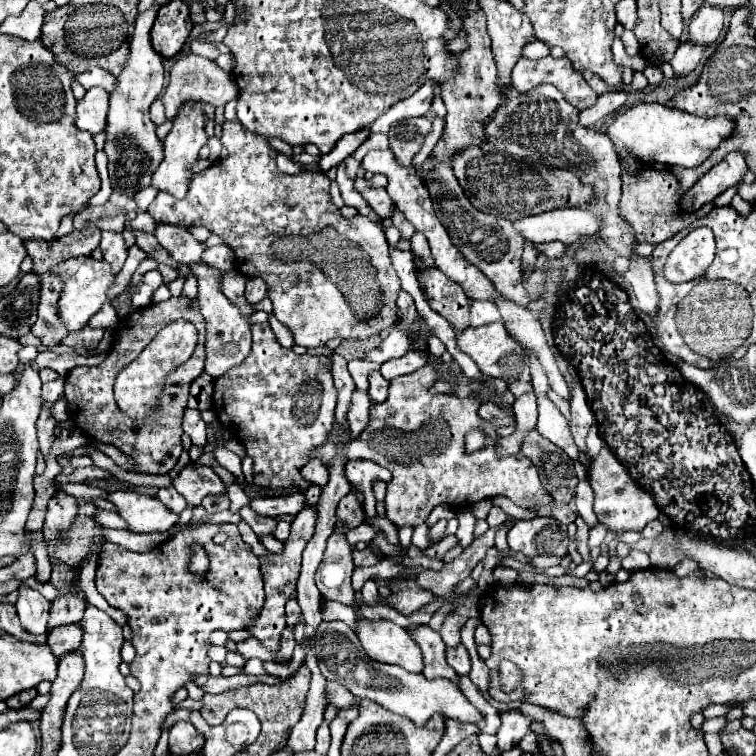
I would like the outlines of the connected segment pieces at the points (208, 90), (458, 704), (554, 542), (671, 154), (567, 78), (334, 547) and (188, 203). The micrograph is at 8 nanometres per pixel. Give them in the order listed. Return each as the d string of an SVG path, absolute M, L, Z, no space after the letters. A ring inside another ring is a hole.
M186 53L170 69L170 81L162 95L162 103L164 103L166 118L174 119L178 107L184 101L202 101L202 103L210 103L212 107L224 107L228 101L236 97L238 97L238 89L232 79L232 73L222 71L214 61L208 61L194 53Z
M342 621L322 623L322 627L314 637L314 649L320 659L320 671L328 681L336 681L344 685L352 695L360 699L376 701L382 707L390 709L392 713L408 717L418 725L426 723L432 715L442 715L446 719L454 719L460 723L478 723L484 719L484 715L462 695L458 685L452 683L450 679L442 679L442 677L426 679L422 673L406 673L398 665L384 665L372 661L362 651L356 633Z
M536 517L532 521L518 521L508 533L508 545L512 551L520 551L526 557L536 555L568 555L566 525L552 517Z
M640 103L620 113L612 121L612 125L608 127L608 137L622 141L630 153L638 155L646 163L698 167L702 161L710 157L714 149L718 149L722 141L730 139L734 131L736 131L736 123L726 115L706 119L660 103Z
M548 55L538 61L522 57L512 71L512 83L514 89L518 89L520 93L526 93L542 83L552 83L576 109L586 109L594 105L598 99L598 95L590 89L584 77L578 71L574 71L572 63L566 57L554 59Z
M334 531L328 539L324 559L316 571L316 583L318 583L322 597L336 599L340 603L354 607L357 618L362 619L364 615L354 605L354 589L350 585L352 571L354 571L352 547L340 531Z
M226 121L222 125L222 145L228 149L228 157L220 159L216 163L212 163L206 171L194 175L190 179L190 187L184 199L174 199L174 195L166 195L166 191L158 193L158 197L150 203L148 213L158 221L158 223L170 223L170 225L178 225L178 227L192 227L192 225L202 225L206 227L210 233L218 235L226 245L232 247L234 255L236 255L236 269L246 275L246 277L262 277L268 285L268 299L274 303L274 317L284 323L292 333L294 333L294 341L296 345L302 347L322 347L326 345L328 339L340 337L340 339L366 339L370 335L382 333L384 329L392 329L398 323L396 317L396 297L400 293L400 279L392 267L390 255L388 255L388 241L384 237L384 231L372 223L368 217L364 215L354 215L352 219L342 217L340 209L332 203L330 199L330 179L326 175L320 173L300 173L300 175L286 175L276 167L276 151L274 147L270 147L268 139L262 135L254 135L250 131L246 131L242 127L242 123L238 121Z

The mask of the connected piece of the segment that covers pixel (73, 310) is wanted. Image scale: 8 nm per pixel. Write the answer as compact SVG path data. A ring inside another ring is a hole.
M74 257L68 261L62 261L58 267L54 267L54 273L62 279L62 295L58 303L58 315L62 323L66 323L68 331L78 331L86 327L88 319L100 311L100 307L106 303L106 289L114 281L114 275L110 273L110 265L106 261L96 261L92 257Z

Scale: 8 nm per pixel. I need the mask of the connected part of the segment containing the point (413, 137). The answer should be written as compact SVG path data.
M414 117L398 121L388 133L390 149L400 165L412 165L412 157L418 153L424 135L430 131L430 119Z

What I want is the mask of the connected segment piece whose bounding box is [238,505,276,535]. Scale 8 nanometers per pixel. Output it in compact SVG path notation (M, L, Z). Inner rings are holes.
M248 505L242 507L242 509L238 511L238 515L242 517L242 521L246 521L246 523L252 527L252 531L254 531L256 535L268 535L268 533L272 533L274 527L276 527L276 521L274 521L272 517L254 515L254 511L250 511Z

